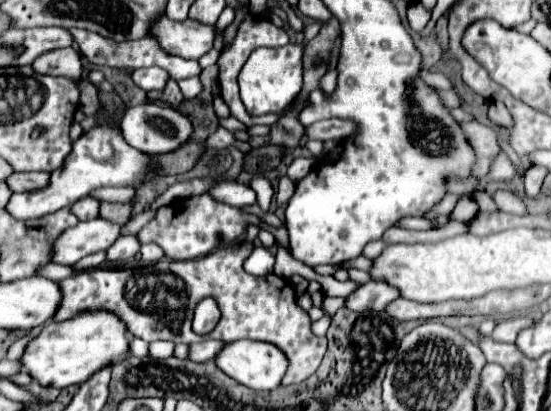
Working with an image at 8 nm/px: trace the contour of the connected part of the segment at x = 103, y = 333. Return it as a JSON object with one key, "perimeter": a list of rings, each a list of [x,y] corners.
{"perimeter":[[[107,310],[83,312],[65,322],[49,322],[45,330],[29,340],[23,356],[19,358],[21,368],[41,386],[67,388],[71,384],[85,382],[91,374],[107,364],[117,364],[129,352],[129,334],[125,324]]]}

